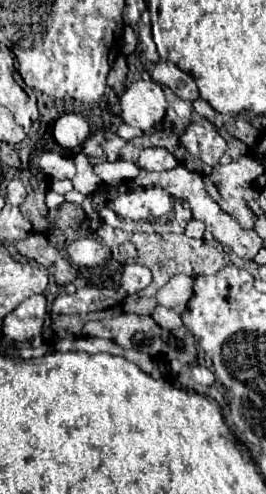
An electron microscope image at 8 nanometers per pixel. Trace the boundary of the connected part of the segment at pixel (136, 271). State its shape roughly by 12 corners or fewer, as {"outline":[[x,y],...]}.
{"outline":[[127,263],[121,287],[133,295],[151,283],[151,271]]}

